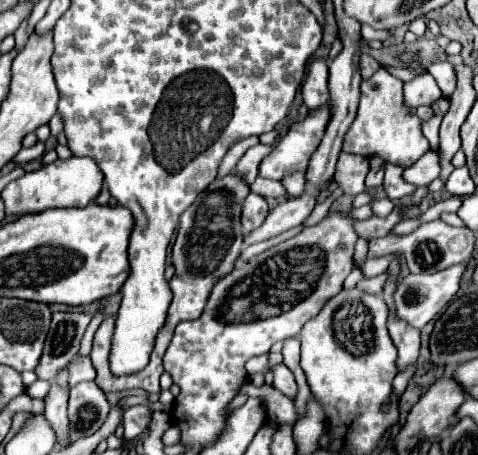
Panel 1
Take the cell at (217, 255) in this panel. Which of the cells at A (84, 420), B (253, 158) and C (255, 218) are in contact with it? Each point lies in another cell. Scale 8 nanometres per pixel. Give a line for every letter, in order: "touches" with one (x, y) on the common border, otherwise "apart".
A: touches (99, 386)
B: touches (241, 178)
C: touches (241, 211)

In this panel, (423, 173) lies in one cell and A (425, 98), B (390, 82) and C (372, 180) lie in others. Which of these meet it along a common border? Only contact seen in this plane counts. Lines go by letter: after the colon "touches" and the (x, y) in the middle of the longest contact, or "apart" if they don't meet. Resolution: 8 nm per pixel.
A: apart
B: touches (416, 160)
C: apart

